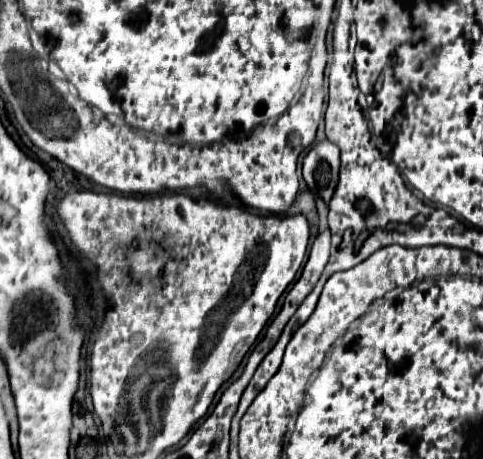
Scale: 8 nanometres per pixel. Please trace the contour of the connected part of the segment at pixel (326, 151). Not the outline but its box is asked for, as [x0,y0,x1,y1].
[302,140,340,202]

